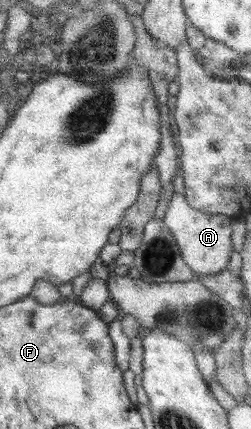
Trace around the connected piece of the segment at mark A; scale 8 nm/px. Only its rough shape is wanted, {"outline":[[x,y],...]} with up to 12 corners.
{"outline":[[172,192],[162,217],[194,274],[226,268],[230,218]]}

